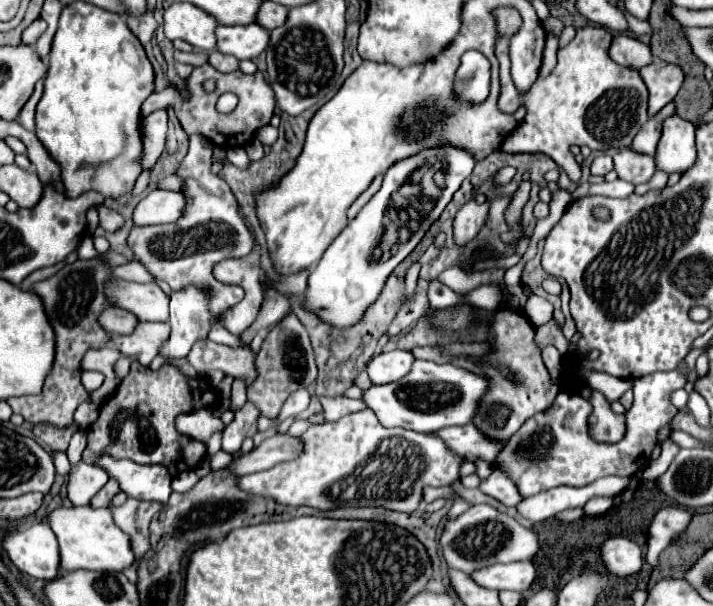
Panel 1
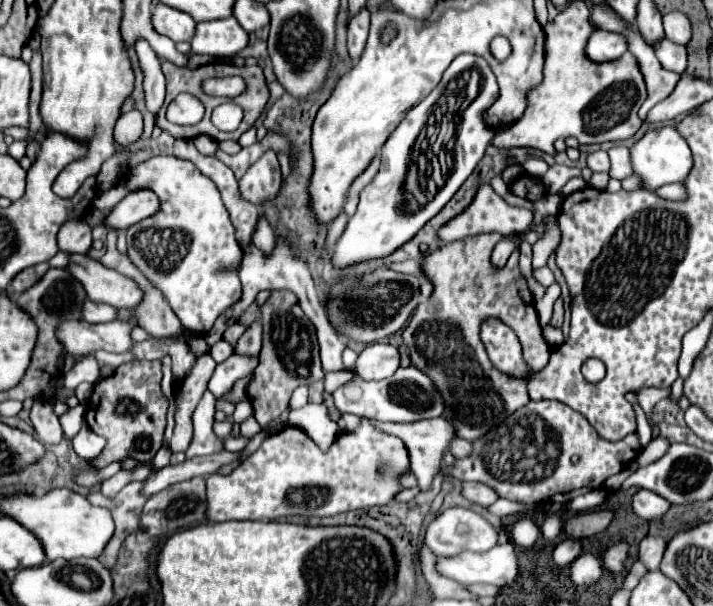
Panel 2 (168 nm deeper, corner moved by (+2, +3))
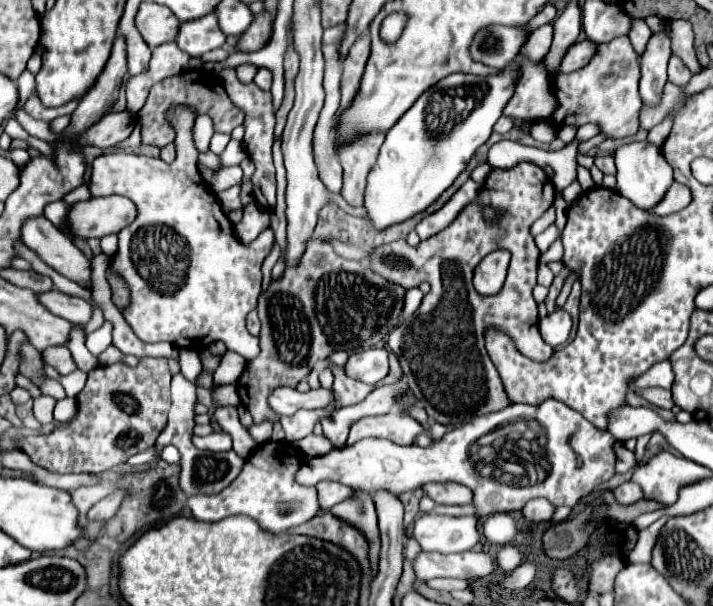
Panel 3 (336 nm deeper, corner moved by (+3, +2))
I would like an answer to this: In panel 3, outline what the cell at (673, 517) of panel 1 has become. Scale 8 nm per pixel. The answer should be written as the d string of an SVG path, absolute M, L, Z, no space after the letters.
M625 482L625 484L617 486L613 490L613 494L617 496L617 502L623 504L623 506L631 506L631 504L643 500L643 490L637 484L633 484L633 482Z

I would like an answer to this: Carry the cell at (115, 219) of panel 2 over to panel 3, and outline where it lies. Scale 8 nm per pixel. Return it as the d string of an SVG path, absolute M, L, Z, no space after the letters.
M105 196L91 198L87 202L77 202L71 208L69 222L75 238L103 238L107 234L117 234L137 218L137 206L125 196Z

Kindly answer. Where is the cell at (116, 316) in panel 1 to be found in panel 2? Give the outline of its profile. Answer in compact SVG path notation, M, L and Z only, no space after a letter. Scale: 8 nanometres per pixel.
M86 301L82 307L82 321L86 323L106 323L116 319L116 309L106 303L96 303L96 301Z

